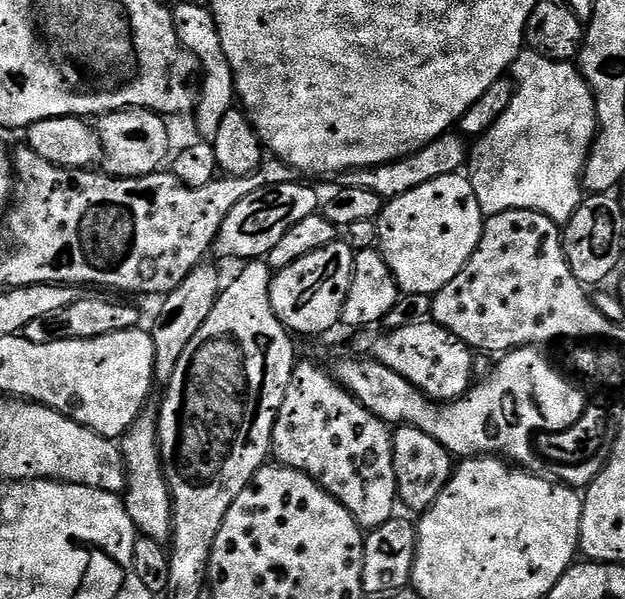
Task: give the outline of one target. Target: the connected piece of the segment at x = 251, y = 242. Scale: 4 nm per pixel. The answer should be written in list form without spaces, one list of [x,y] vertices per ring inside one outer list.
[[[301,181],[258,189],[242,198],[230,210],[212,245],[211,255],[215,261],[230,259],[249,262],[265,259],[281,242],[282,236],[301,227],[298,225],[308,221],[311,216],[312,190]]]

